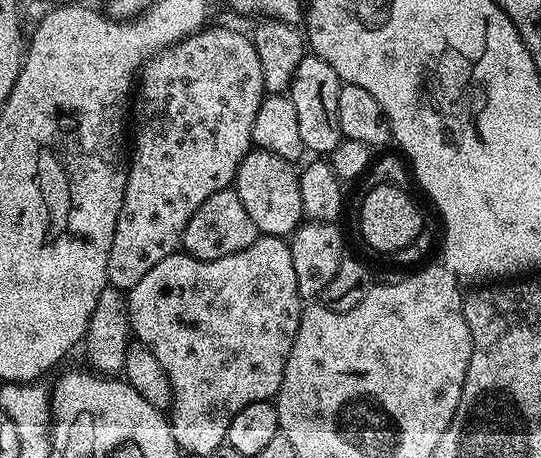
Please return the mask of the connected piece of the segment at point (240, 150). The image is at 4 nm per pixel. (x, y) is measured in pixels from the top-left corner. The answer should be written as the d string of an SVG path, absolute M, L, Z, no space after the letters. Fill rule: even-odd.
M204 27L199 30L198 33L189 35L185 40L179 41L175 45L170 45L167 49L161 50L155 54L141 70L141 80L137 85L137 101L139 97L139 126L133 129L133 137L135 133L135 149L133 145L133 152L129 157L129 168L127 170L127 182L125 183L125 199L121 203L121 215L117 215L117 227L113 231L113 247L109 251L109 267L107 268L107 284L112 289L121 289L124 291L130 291L133 287L137 287L137 283L141 283L141 278L151 270L152 267L157 267L157 263L161 263L161 259L165 259L169 254L176 252L180 248L183 232L185 227L189 223L189 219L193 219L193 211L197 211L197 207L201 207L201 203L205 203L205 199L209 199L209 195L217 195L217 191L222 189L232 188L235 180L235 172L237 167L241 163L241 159L245 154L251 152L253 148L253 142L251 136L253 135L253 119L257 119L257 107L261 107L265 96L265 90L263 87L263 80L261 79L261 59L257 59L257 51L255 50L254 40L250 36L247 37L243 33L238 33L235 29L211 29L212 27Z

